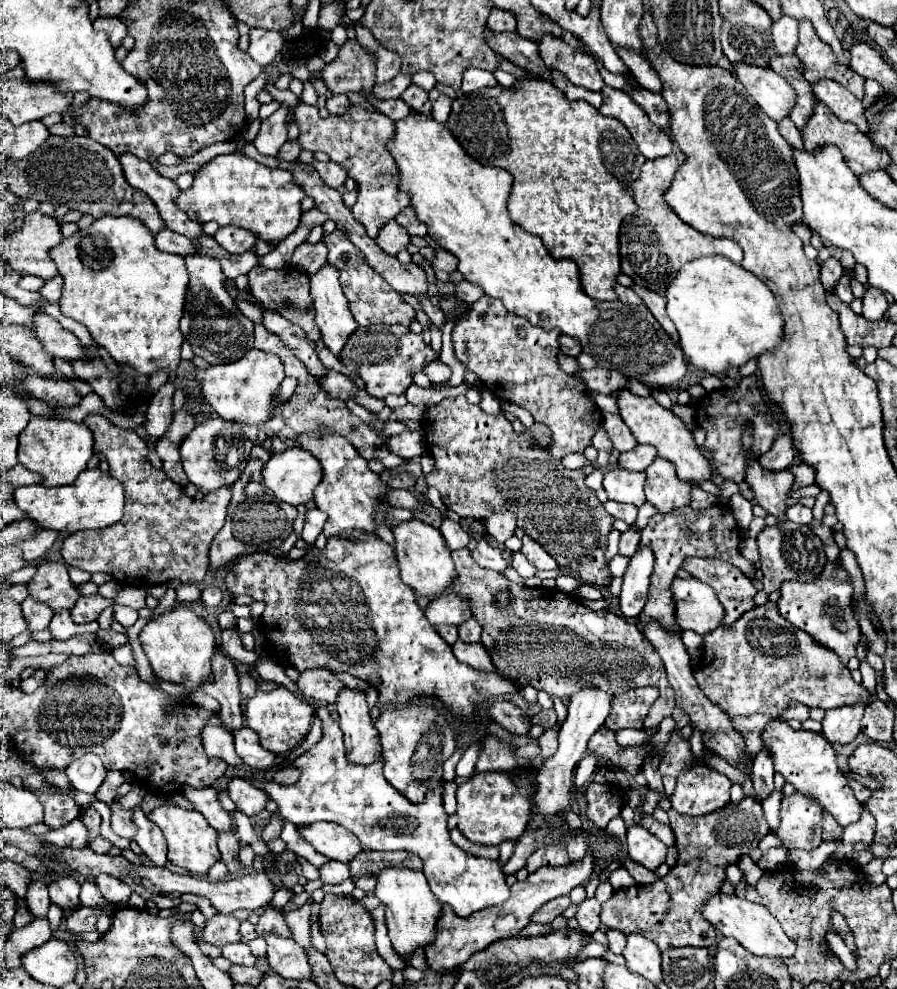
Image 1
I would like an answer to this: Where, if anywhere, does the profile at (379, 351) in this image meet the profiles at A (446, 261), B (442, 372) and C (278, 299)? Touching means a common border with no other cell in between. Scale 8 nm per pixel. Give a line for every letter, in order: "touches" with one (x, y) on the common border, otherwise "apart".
A: apart
B: touches (430, 363)
C: apart

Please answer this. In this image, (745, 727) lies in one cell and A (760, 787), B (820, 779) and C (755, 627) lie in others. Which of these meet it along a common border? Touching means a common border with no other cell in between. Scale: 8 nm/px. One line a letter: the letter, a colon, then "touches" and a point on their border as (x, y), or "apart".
A: touches (757, 753)
B: touches (762, 732)
C: touches (753, 713)

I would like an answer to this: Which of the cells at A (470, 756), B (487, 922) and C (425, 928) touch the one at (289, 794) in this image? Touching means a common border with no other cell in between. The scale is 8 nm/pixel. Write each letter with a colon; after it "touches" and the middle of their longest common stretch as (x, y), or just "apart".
A: apart
B: touches (480, 909)
C: touches (431, 889)

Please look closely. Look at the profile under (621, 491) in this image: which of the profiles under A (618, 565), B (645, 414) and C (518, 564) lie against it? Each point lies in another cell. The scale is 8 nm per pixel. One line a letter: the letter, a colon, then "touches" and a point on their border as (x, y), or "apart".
A: apart
B: apart
C: apart

